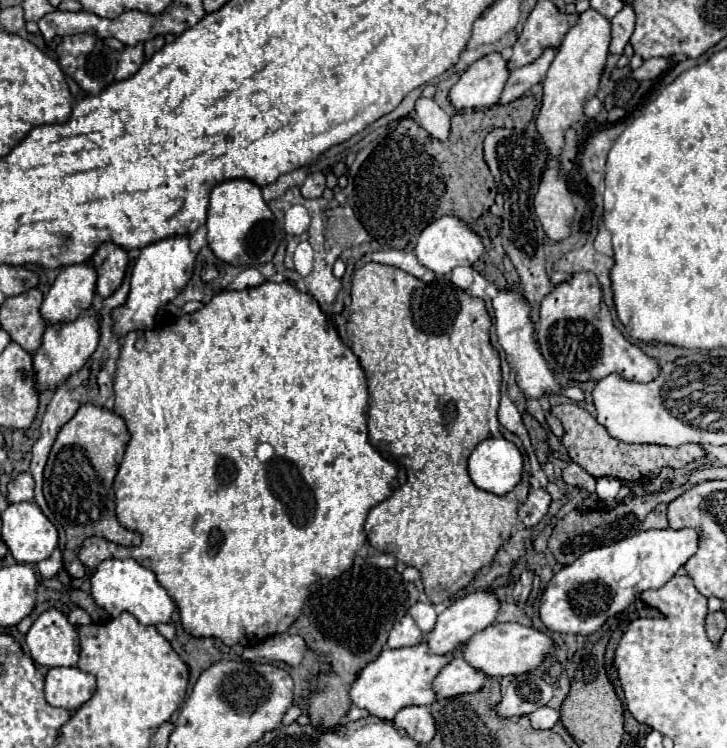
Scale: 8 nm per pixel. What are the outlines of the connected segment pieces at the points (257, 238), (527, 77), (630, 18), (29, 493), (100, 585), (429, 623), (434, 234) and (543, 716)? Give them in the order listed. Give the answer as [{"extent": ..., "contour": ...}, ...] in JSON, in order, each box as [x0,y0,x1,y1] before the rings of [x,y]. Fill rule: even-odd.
[{"extent":[206,178,282,268],"contour":[[[244,178],[226,180],[212,190],[206,228],[210,250],[216,254],[216,258],[232,266],[248,268],[250,264],[268,264],[282,240],[280,224],[268,204],[262,200],[260,186]]]},{"extent":[498,48,556,104],"contour":[[[548,48],[536,62],[522,66],[518,70],[512,70],[506,84],[504,84],[504,90],[502,90],[498,104],[510,104],[516,98],[520,98],[524,92],[528,92],[534,84],[538,84],[544,78],[550,62],[554,60],[554,54],[556,52],[552,48]]]},{"extent":[610,2,636,54],"contour":[[[626,2],[624,8],[610,20],[610,30],[612,30],[612,40],[610,40],[610,52],[612,54],[622,54],[624,46],[628,44],[632,32],[634,32],[636,16],[632,6]]]},{"extent":[8,472,34,504],"contour":[[[20,472],[8,482],[8,502],[18,504],[18,502],[30,502],[34,496],[34,480],[30,472]]]},{"extent":[90,560,176,624],"contour":[[[104,560],[100,562],[90,574],[90,594],[94,602],[104,608],[112,618],[120,616],[122,612],[130,612],[138,618],[140,624],[160,624],[172,622],[172,614],[176,604],[168,596],[168,592],[156,582],[152,570],[140,566],[136,560]]]},{"extent":[408,602,436,634],"contour":[[[418,602],[418,604],[414,604],[408,612],[410,612],[410,616],[416,620],[416,624],[420,626],[420,630],[422,630],[424,634],[428,634],[428,632],[434,628],[434,624],[436,624],[436,612],[434,612],[434,606],[432,606],[432,604],[422,604],[422,602]]]},{"extent":[414,216,484,274],"contour":[[[442,216],[440,220],[434,220],[430,226],[426,226],[418,236],[414,248],[418,262],[438,274],[448,274],[456,266],[472,266],[482,256],[482,252],[484,252],[482,240],[462,220],[454,216]]]},{"extent":[530,706,560,730],"contour":[[[548,706],[538,708],[536,712],[530,714],[530,722],[532,722],[532,726],[534,726],[534,728],[540,728],[540,730],[548,730],[548,728],[552,728],[558,720],[560,720],[558,712],[552,710],[552,708],[548,708]]]}]

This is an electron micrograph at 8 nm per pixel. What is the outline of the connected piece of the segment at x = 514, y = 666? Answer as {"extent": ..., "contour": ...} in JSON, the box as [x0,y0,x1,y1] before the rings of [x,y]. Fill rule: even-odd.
{"extent":[462,624,554,678],"contour":[[[492,624],[486,630],[472,636],[462,646],[462,656],[472,664],[474,668],[480,668],[488,676],[502,678],[502,676],[518,676],[524,672],[536,670],[546,656],[554,650],[554,640],[534,628],[522,626],[522,624]]]}

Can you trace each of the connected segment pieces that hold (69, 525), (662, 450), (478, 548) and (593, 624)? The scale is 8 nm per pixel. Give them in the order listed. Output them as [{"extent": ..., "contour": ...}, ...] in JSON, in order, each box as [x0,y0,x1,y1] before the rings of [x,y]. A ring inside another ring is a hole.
[{"extent":[44,404,140,578],"contour":[[[84,404],[74,414],[74,418],[64,424],[52,446],[44,468],[44,498],[56,522],[64,526],[64,568],[74,578],[82,578],[86,574],[86,568],[78,560],[78,550],[88,536],[106,536],[106,540],[122,546],[140,544],[140,536],[120,526],[114,514],[112,482],[118,472],[120,458],[124,456],[128,438],[130,434],[126,430],[126,424],[118,414],[94,404]]]},{"extent":[550,402,706,484],"contour":[[[574,402],[554,406],[550,412],[564,426],[564,434],[560,442],[568,450],[572,462],[580,464],[594,478],[610,476],[626,482],[650,484],[664,466],[684,468],[686,464],[694,460],[702,460],[706,456],[700,444],[684,444],[678,448],[670,448],[670,446],[656,446],[656,444],[624,444],[620,440],[614,440],[612,436],[608,436],[608,432],[604,432],[604,428],[600,428],[600,424],[596,424],[596,418],[592,414],[588,414],[584,408],[580,408]]]},{"extent":[344,262,530,604],"contour":[[[368,262],[354,272],[351,304],[344,315],[347,317],[346,342],[358,356],[368,378],[370,444],[378,452],[402,458],[408,470],[406,482],[368,514],[364,524],[366,538],[376,550],[392,554],[406,566],[418,568],[424,592],[432,604],[448,602],[472,582],[480,568],[490,566],[498,548],[512,536],[512,528],[518,522],[518,506],[530,490],[528,460],[520,484],[504,496],[476,488],[468,476],[468,456],[490,436],[488,412],[496,412],[500,400],[500,358],[498,352],[494,354],[488,336],[492,320],[480,298],[466,296],[464,290],[454,288],[450,282],[426,284],[400,272],[400,268],[376,262]]]},{"extent":[540,528,698,636],"contour":[[[692,528],[646,530],[610,546],[592,548],[550,578],[540,598],[540,620],[552,632],[590,636],[608,618],[626,610],[642,592],[662,588],[696,554],[696,548],[698,536]]]}]

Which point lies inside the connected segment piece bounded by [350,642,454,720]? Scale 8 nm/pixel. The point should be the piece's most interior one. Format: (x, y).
(398, 678)

